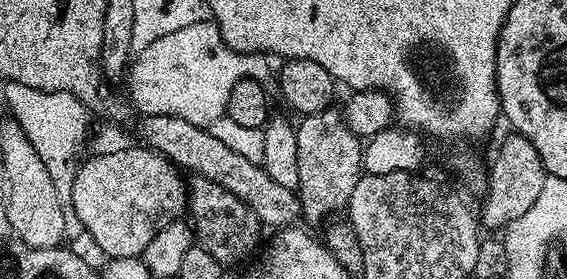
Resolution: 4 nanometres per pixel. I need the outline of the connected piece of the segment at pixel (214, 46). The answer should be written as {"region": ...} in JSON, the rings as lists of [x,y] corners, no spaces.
{"region":[[[213,20],[196,22],[187,28],[168,33],[140,51],[128,73],[129,98],[140,112],[159,112],[180,116],[198,127],[209,128],[226,115],[232,88],[240,79],[255,78],[261,83],[277,78],[284,60],[278,54],[254,52],[244,54],[232,50],[223,41]]]}

